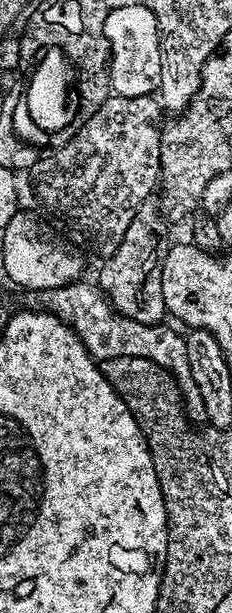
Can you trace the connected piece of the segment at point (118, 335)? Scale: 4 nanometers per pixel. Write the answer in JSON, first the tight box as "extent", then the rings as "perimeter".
{"extent":[25,279,198,398],"perimeter":[[[86,279],[73,281],[70,285],[55,289],[35,289],[25,294],[31,310],[50,313],[59,317],[64,324],[70,326],[84,347],[95,359],[107,357],[143,357],[166,369],[178,382],[179,389],[187,398],[198,396],[198,388],[192,379],[192,371],[188,367],[188,347],[186,338],[180,332],[169,329],[166,323],[145,325],[136,323],[136,319],[128,319],[114,310],[110,300],[97,284],[89,285]]]}

